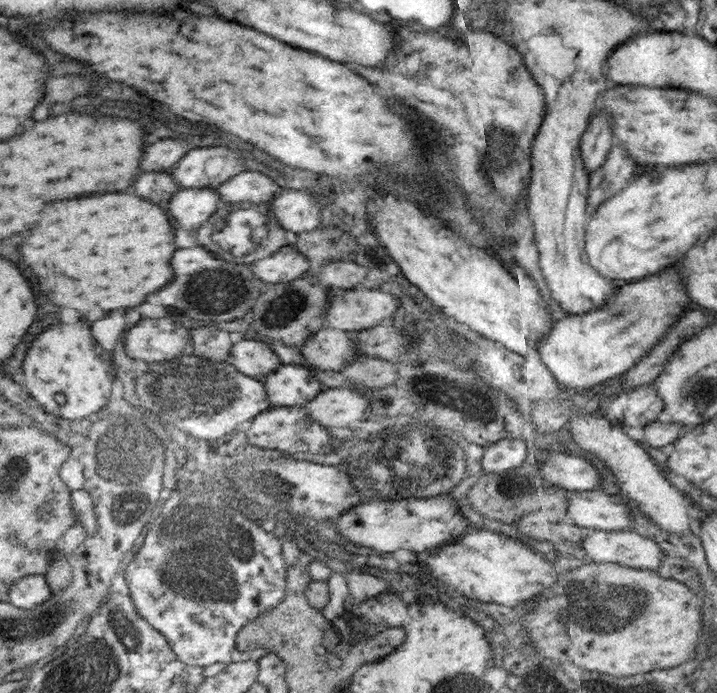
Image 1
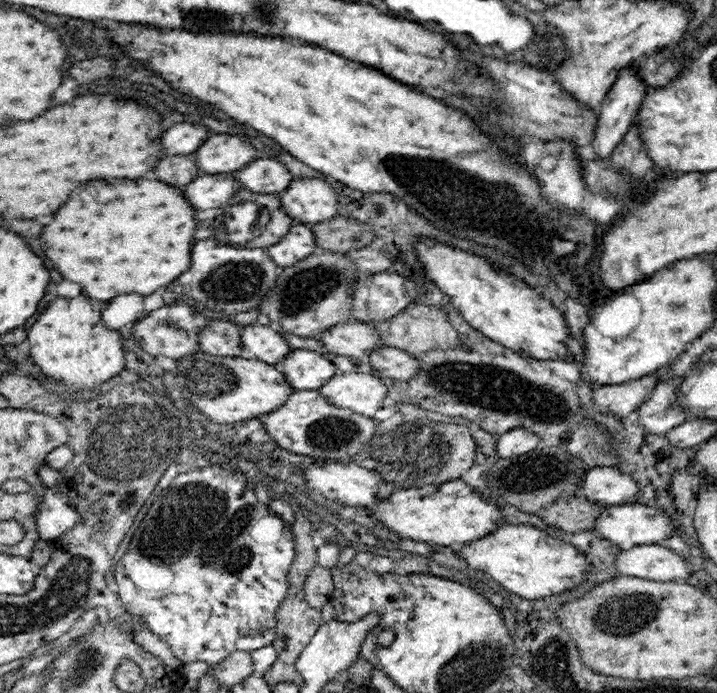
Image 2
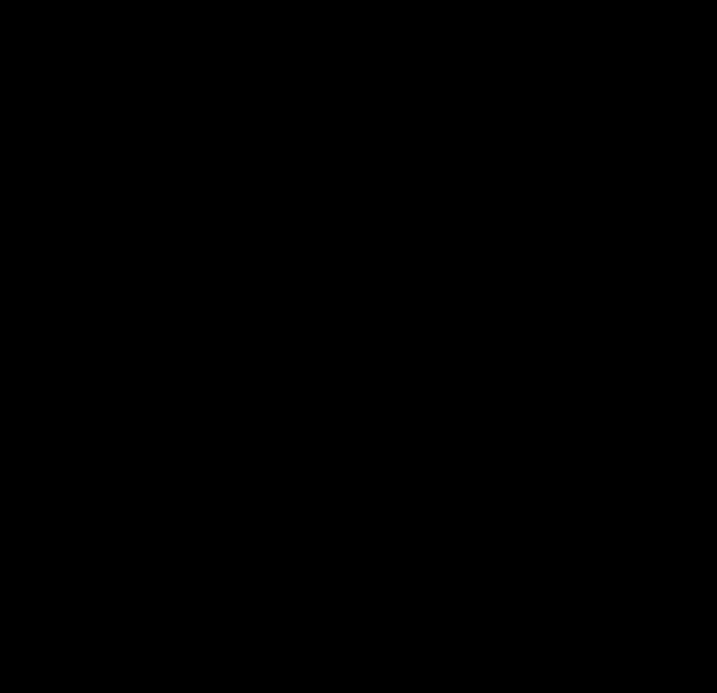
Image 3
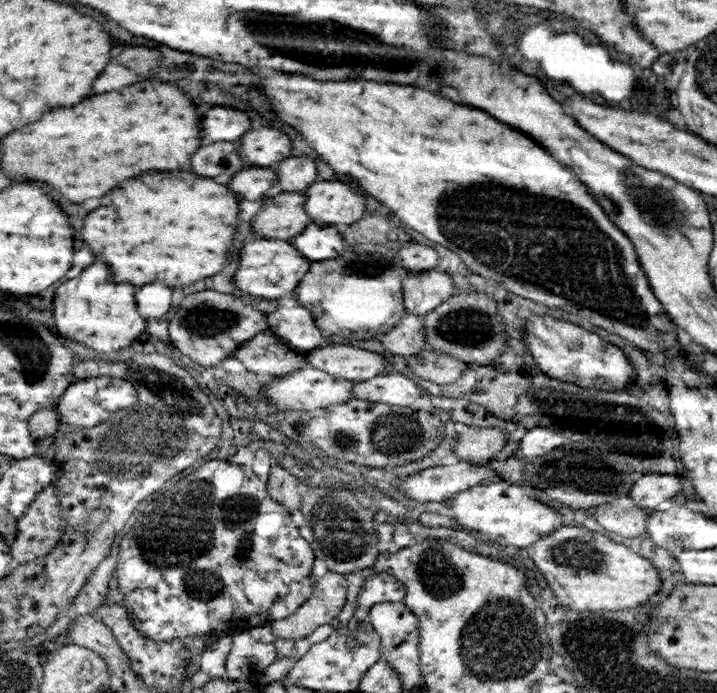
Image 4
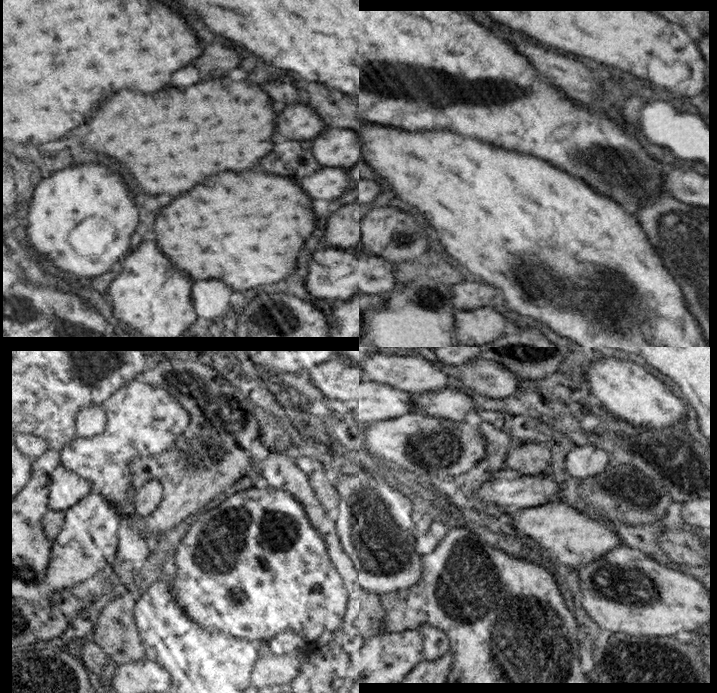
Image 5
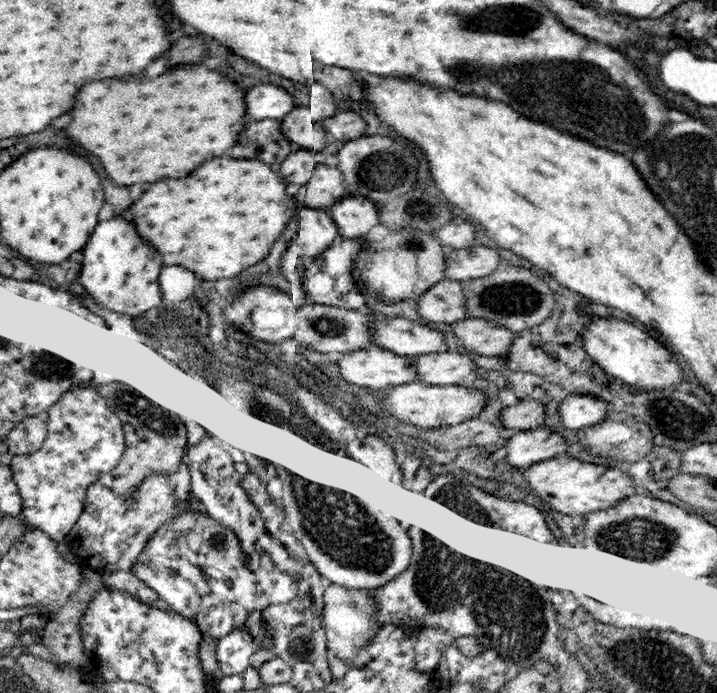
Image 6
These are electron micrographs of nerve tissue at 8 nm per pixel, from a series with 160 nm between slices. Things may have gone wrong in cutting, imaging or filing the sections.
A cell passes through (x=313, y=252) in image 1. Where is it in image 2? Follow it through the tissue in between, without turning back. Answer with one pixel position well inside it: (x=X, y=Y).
(x=342, y=235)

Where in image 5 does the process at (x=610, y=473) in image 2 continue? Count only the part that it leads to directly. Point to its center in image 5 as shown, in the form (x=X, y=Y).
(x=705, y=513)

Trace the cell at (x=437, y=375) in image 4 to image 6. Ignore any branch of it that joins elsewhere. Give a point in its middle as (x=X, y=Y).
(x=481, y=337)

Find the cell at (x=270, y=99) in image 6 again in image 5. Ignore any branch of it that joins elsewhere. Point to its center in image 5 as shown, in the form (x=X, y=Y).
(x=295, y=123)

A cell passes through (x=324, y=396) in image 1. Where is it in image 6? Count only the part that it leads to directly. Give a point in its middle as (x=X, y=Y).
(x=447, y=368)

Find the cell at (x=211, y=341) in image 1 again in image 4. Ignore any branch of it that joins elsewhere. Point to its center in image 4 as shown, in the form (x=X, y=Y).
(x=264, y=354)

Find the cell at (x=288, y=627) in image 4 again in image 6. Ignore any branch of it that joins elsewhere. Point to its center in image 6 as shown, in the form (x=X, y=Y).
(x=350, y=618)

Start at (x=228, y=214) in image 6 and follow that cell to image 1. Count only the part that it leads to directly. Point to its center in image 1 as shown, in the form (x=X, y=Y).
(x=105, y=253)

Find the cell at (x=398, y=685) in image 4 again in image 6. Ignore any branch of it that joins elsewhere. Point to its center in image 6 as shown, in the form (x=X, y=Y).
(x=431, y=643)

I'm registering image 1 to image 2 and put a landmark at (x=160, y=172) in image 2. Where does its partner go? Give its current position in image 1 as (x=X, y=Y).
(x=162, y=182)

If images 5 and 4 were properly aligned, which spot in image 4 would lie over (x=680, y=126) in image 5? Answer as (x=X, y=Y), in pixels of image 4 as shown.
(x=635, y=83)

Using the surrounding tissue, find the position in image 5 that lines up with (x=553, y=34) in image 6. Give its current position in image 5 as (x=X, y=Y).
(x=590, y=107)

